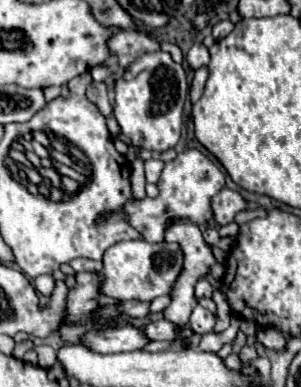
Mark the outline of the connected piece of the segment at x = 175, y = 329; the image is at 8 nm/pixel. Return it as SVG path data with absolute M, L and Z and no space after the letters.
M160 318L160 320L150 322L148 326L144 326L144 332L146 332L146 336L152 338L152 340L172 340L172 338L178 336L180 326L168 322L168 320L164 320L164 318Z

